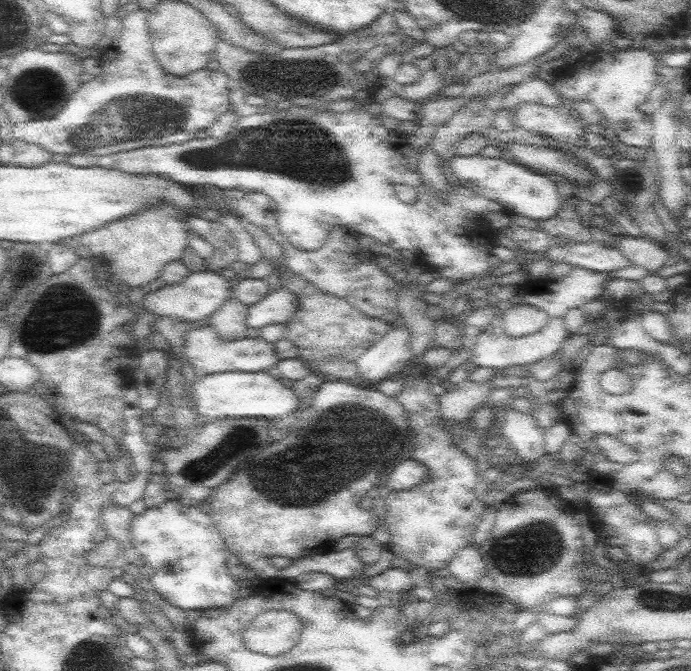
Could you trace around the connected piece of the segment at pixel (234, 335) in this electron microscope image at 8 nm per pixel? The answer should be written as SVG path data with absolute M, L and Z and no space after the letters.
M235 297L230 298L218 311L208 318L216 334L222 340L242 340L247 336L249 308Z

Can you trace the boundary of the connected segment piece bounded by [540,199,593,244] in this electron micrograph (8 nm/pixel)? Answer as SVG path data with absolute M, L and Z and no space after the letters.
M567 199L562 200L562 208L560 212L555 214L553 218L540 221L540 229L546 230L550 236L565 237L568 239L568 244L585 244L590 242L593 238L589 232L589 226L582 226L577 206L572 206Z

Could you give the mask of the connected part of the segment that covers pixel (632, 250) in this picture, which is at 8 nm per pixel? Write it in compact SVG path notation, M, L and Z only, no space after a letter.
M622 234L617 249L631 261L631 265L637 265L656 272L664 267L669 257L668 248L658 242L648 240L646 237L634 238Z

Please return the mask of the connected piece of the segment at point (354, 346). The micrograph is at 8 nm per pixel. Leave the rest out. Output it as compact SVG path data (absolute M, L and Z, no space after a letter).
M286 264L281 267L281 272L283 287L288 288L297 300L297 308L286 323L286 338L300 350L298 357L302 358L304 363L315 365L326 356L340 356L348 363L355 363L390 330L391 323L386 319L368 316L346 298L320 291L304 277L294 275Z

